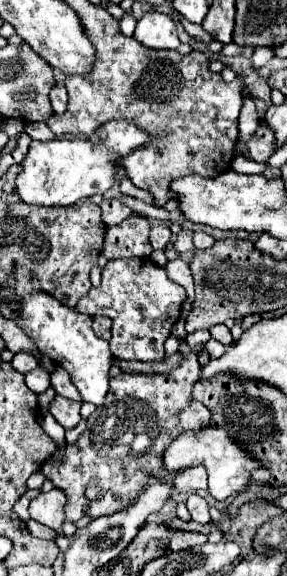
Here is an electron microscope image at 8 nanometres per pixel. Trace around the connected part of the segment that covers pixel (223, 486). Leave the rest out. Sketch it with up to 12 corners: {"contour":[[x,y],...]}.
{"contour":[[225,430],[181,434],[165,452],[169,470],[205,464],[209,494],[241,492],[261,466]]}

